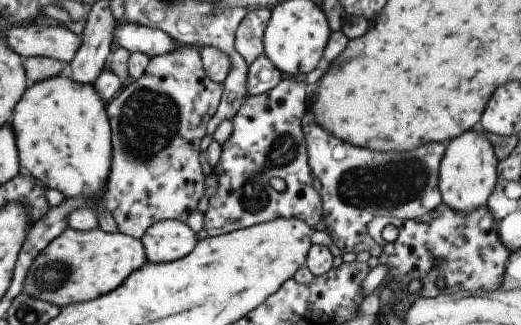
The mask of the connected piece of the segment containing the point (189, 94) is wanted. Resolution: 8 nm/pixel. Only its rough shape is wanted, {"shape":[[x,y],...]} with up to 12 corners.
{"shape":[[199,51],[152,56],[105,104],[97,207],[121,234],[184,222],[223,85]]}

